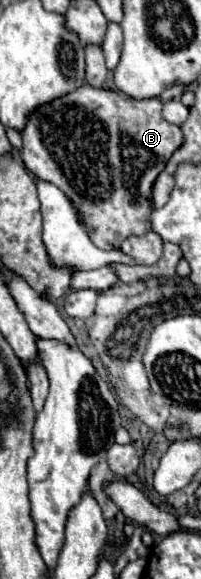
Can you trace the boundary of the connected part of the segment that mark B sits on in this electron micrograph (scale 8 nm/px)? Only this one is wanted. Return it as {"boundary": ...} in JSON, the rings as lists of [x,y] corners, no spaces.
{"boundary":[[[83,85],[81,89],[75,89],[73,93],[61,97],[61,99],[55,99],[53,103],[49,105],[43,105],[39,107],[33,117],[27,121],[25,129],[23,129],[23,153],[21,153],[21,159],[25,163],[25,167],[41,181],[47,181],[47,183],[53,183],[57,185],[67,197],[69,201],[73,201],[73,207],[77,209],[77,213],[81,213],[81,221],[85,221],[85,227],[89,229],[89,239],[93,241],[93,245],[97,245],[99,249],[121,249],[121,241],[125,241],[127,237],[141,237],[145,233],[151,231],[151,225],[149,225],[149,213],[153,213],[153,201],[149,197],[149,193],[153,191],[153,181],[159,177],[159,173],[165,169],[165,165],[169,163],[169,157],[183,145],[185,137],[181,133],[181,129],[177,125],[171,125],[163,119],[161,115],[161,109],[163,109],[163,103],[159,99],[143,99],[143,101],[137,101],[137,99],[131,99],[127,97],[125,93],[121,91],[109,91],[109,89],[95,89],[91,85]]]}

